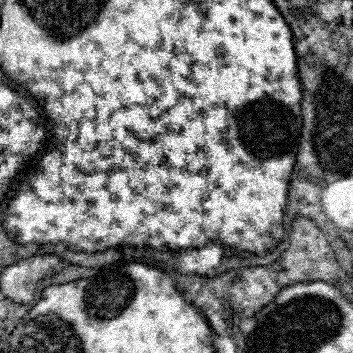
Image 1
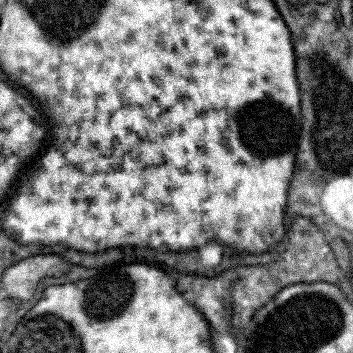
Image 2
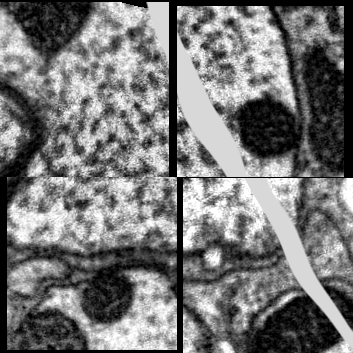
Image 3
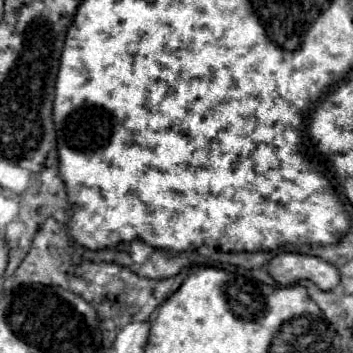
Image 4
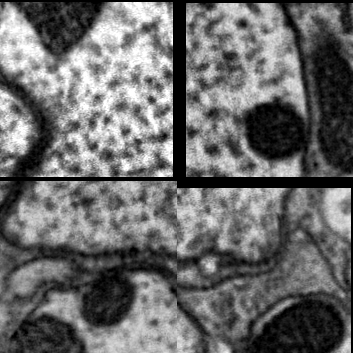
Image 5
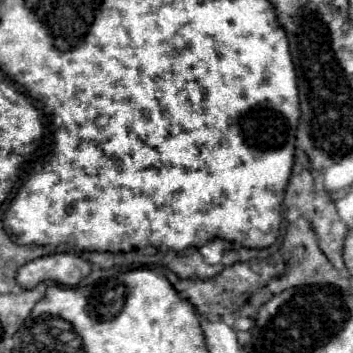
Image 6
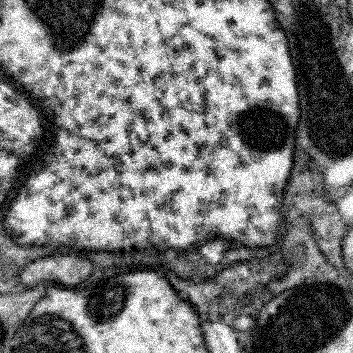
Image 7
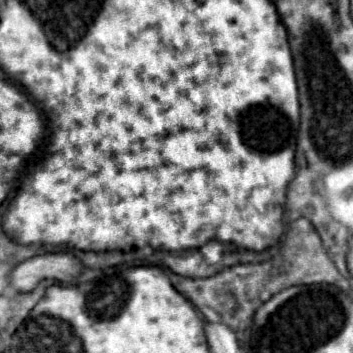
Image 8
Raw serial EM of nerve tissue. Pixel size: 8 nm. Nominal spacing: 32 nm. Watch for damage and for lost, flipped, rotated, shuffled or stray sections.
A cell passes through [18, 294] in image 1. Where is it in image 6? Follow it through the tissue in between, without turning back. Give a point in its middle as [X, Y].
[67, 269]

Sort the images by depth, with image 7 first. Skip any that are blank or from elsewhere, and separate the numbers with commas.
7, 6, 4, 8, 5, 3, 2, 1

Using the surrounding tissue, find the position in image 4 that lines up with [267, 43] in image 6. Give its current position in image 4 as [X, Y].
[85, 43]

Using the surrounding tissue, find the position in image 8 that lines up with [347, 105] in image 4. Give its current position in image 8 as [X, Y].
[5, 105]

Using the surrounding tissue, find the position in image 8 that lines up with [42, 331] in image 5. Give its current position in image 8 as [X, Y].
[42, 327]

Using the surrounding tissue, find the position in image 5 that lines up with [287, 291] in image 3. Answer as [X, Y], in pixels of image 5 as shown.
[285, 297]

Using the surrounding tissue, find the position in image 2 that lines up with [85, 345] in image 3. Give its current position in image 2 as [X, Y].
[83, 346]

